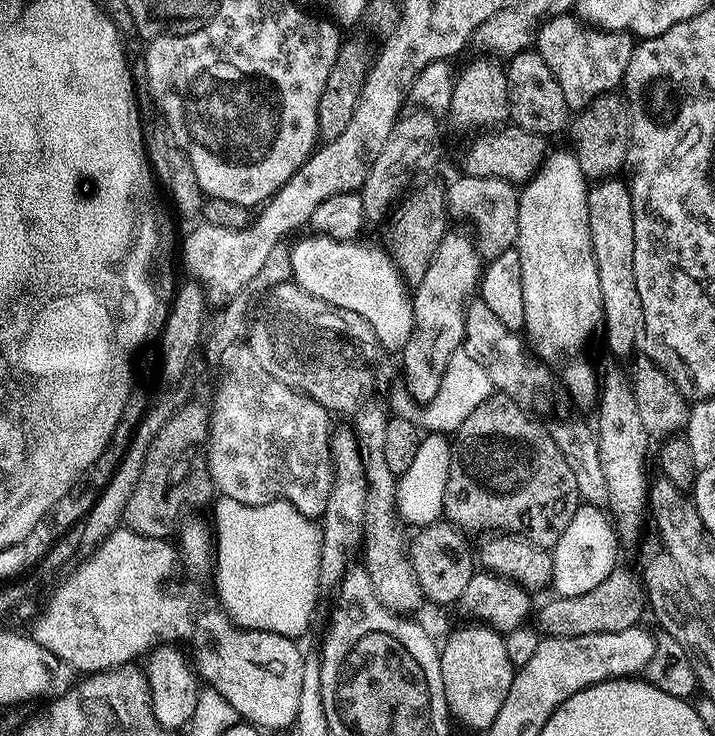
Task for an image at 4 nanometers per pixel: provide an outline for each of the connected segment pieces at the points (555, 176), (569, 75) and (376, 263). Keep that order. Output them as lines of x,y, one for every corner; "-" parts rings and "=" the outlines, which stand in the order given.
565,150
565,152
549,151
540,162
540,167
533,173
532,179
527,181
519,189
520,205
518,206
518,238
516,239
515,250
518,258
522,262
522,302
526,306
526,318
524,319
523,331
527,339
537,344
534,348
535,355
540,358
553,356
560,360
563,356
576,356
588,344
588,339
601,327
604,318
604,303
602,302
602,286
598,286
598,266
594,262
594,250
592,249
592,239
590,238
590,214
588,213
588,189
589,181
582,174
578,166
578,158
575,152
=
576,14
551,16
541,26
534,45
535,51
542,54
546,66
550,66
554,78
558,78
558,86
562,86
562,98
566,98
572,110
585,108
602,93
613,92
623,85
633,47
631,35
593,26
=
308,234
305,240
291,245
292,280
306,294
313,295
341,312
353,312
366,318
378,338
381,349
385,353
399,353
406,346
406,342
410,342
410,334
414,330
414,306
410,285
392,261
391,251
387,247
379,248
376,244
363,244
362,241
360,238
335,240
329,236

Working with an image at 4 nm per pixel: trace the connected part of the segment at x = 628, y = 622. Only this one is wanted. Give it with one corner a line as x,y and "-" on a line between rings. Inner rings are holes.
624,566
613,572
594,590
578,596
561,596
552,601
540,612
539,627
549,636
585,636
586,634
614,634
630,630
641,623
646,616
644,581
635,571

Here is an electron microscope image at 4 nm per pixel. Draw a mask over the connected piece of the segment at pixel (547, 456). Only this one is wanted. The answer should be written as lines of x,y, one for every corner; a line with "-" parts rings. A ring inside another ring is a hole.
493,394
486,398
481,405
478,405
472,414
454,433
452,440
452,461
450,462
450,474
446,482
446,498
444,499
444,516
451,523
455,524
461,530
469,530
468,528
488,528
484,530
503,530
506,532
515,532
523,534
528,539
534,541
538,546
549,550
556,547
558,538
562,538
562,530
566,530
566,526
570,526
570,522
574,518
574,514
580,508
582,503
578,490
578,483
575,481
574,473
566,464
566,458
562,456
562,450
558,450
557,443
551,438
547,427
536,420
531,420
526,413
522,404
514,398
510,398
503,394

